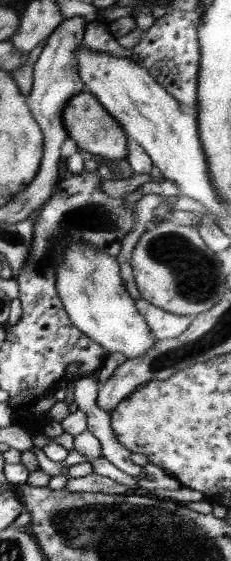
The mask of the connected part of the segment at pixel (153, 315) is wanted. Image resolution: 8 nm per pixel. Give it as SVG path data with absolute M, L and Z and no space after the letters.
M143 298L134 299L137 310L145 317L146 323L156 340L175 338L185 332L194 316L181 316L167 312Z

